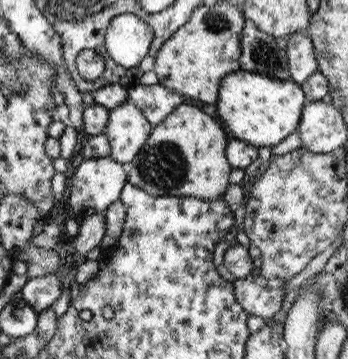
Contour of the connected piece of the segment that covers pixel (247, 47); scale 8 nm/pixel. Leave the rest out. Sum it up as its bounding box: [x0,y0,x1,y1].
[241,20,291,79]

